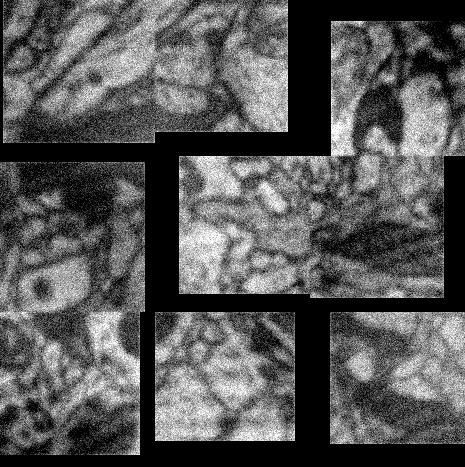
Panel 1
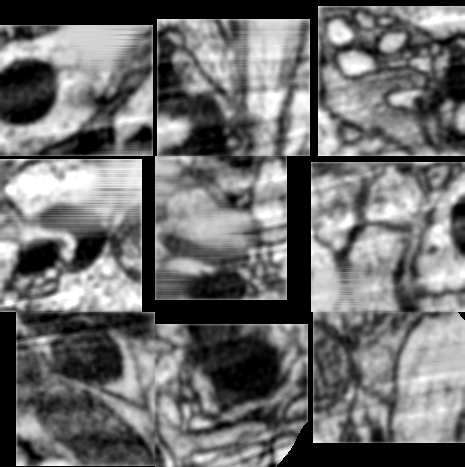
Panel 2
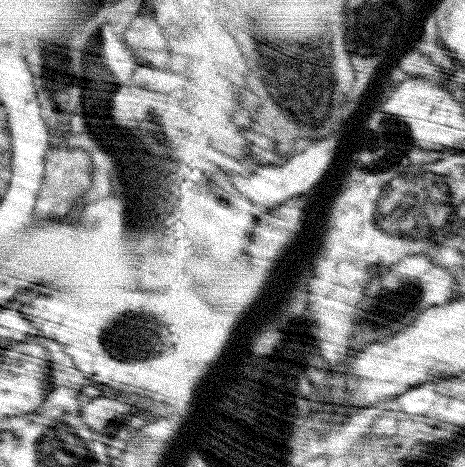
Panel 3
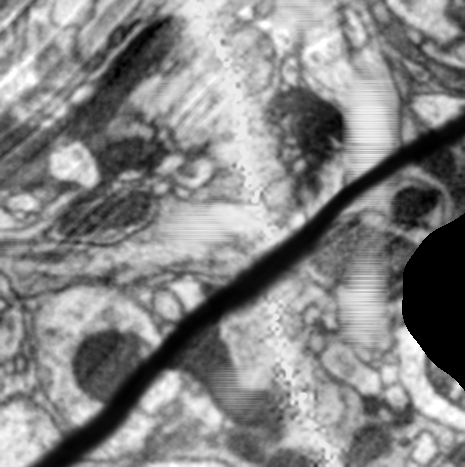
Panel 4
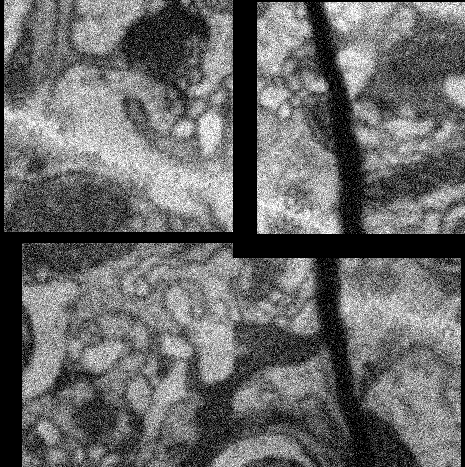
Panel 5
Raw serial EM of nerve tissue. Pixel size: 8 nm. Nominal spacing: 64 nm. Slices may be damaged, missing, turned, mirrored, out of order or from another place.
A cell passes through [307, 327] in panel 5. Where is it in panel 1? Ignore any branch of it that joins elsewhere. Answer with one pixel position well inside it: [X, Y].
[211, 333]

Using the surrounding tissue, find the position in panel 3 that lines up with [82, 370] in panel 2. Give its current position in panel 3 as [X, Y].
[348, 34]

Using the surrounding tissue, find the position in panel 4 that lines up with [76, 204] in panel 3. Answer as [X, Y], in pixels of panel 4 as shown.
[170, 419]

